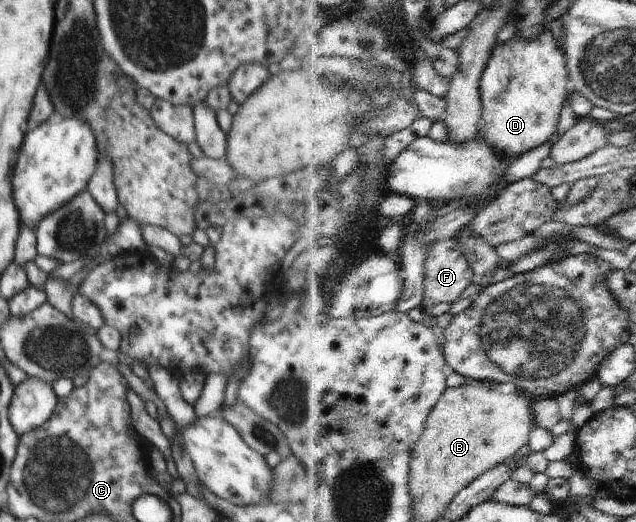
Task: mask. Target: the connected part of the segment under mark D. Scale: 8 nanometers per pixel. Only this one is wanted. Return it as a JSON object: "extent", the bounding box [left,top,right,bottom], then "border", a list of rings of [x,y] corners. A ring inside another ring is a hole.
{"extent":[480,30,570,162],"border":[[[551,30],[535,43],[515,37],[504,45],[497,46],[484,71],[480,87],[484,107],[482,128],[485,130],[485,137],[488,138],[489,143],[494,144],[495,149],[503,152],[503,155],[509,157],[512,162],[549,143],[559,131],[563,109],[570,97],[570,82],[568,57],[559,48],[557,37],[551,33]]]}

